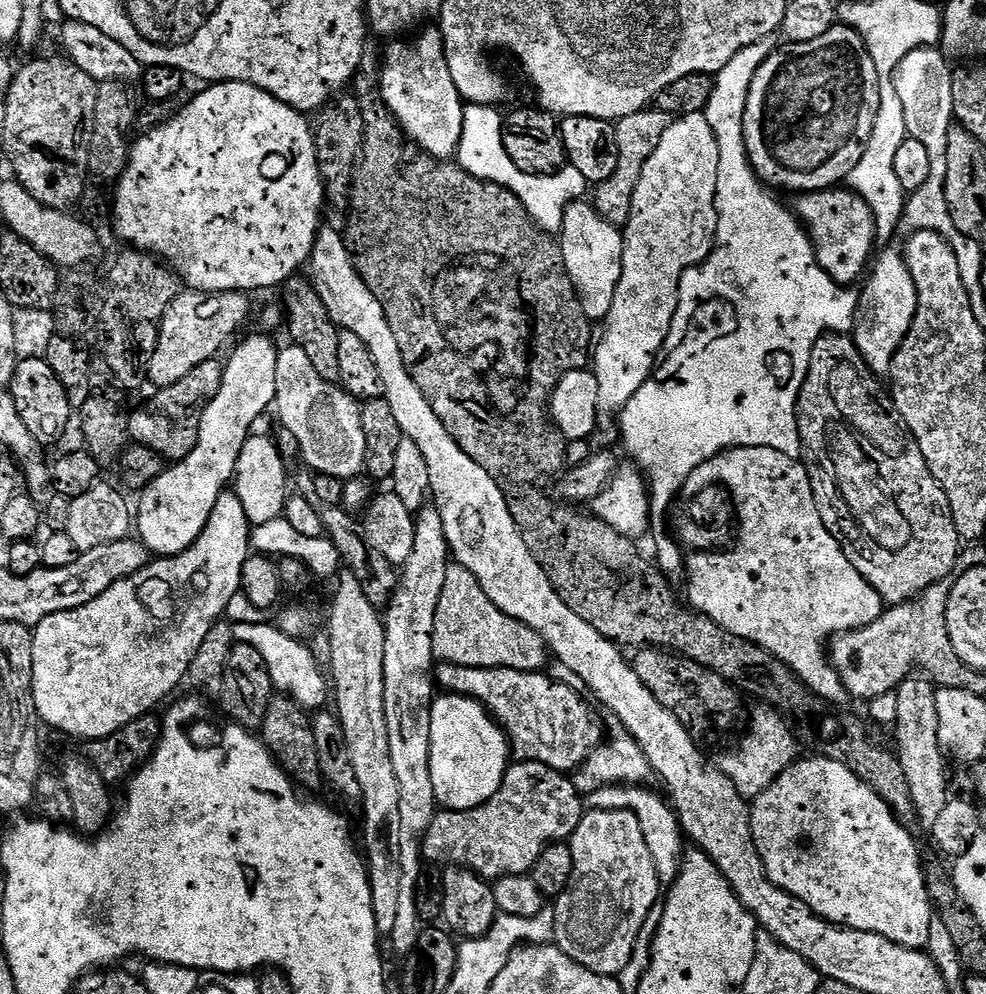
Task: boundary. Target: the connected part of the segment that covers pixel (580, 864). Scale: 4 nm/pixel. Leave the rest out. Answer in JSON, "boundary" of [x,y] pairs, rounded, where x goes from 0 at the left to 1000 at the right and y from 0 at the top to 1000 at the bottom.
{"boundary":[[[630,811],[625,814],[601,813],[593,816],[578,848],[582,859],[582,879],[578,879],[578,885],[584,885],[586,879],[602,879],[606,885],[609,915],[594,922],[592,936],[590,932],[582,936],[582,932],[578,932],[578,907],[562,907],[562,940],[565,942],[568,936],[568,918],[574,918],[574,940],[568,955],[602,980],[628,983],[635,968],[639,968],[645,959],[645,945],[648,944],[661,912],[664,909],[666,912],[671,901],[671,886],[665,877],[663,863],[659,863],[655,843],[651,843],[651,831],[647,831],[645,817]]]}

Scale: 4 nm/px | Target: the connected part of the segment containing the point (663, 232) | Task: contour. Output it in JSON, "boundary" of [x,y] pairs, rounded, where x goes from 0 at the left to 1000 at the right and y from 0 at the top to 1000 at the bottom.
{"boundary":[[[713,113],[696,114],[683,120],[671,135],[667,151],[659,155],[659,163],[651,167],[651,179],[647,179],[647,191],[643,191],[643,203],[639,207],[639,219],[632,226],[633,251],[627,292],[623,292],[623,304],[619,316],[611,323],[602,353],[598,358],[598,372],[606,380],[606,416],[602,443],[609,449],[621,449],[627,443],[626,420],[629,413],[661,381],[667,359],[672,355],[677,338],[683,334],[684,316],[688,312],[690,281],[697,270],[705,270],[718,259],[726,243],[726,187],[728,185],[728,141]]]}

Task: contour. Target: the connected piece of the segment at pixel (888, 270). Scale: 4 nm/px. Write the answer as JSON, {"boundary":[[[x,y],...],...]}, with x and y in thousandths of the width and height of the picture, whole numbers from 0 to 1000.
{"boundary":[[[901,249],[891,258],[892,255],[887,259],[875,283],[876,291],[871,291],[868,324],[862,337],[868,343],[868,351],[874,356],[881,370],[889,376],[901,376],[905,372],[907,356],[915,348],[927,324],[929,289],[917,263],[916,253],[909,251],[908,254],[907,251]]]}

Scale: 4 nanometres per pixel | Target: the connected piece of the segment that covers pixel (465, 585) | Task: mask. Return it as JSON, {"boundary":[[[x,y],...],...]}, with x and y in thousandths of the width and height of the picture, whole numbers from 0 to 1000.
{"boundary":[[[461,565],[455,566],[452,573],[452,590],[448,590],[448,602],[444,602],[444,614],[440,622],[440,638],[438,639],[438,659],[443,665],[478,672],[516,672],[530,676],[547,676],[553,670],[552,660],[554,653],[552,643],[538,630],[525,626],[525,622],[517,622],[497,602],[493,602],[493,594],[469,568]]]}

